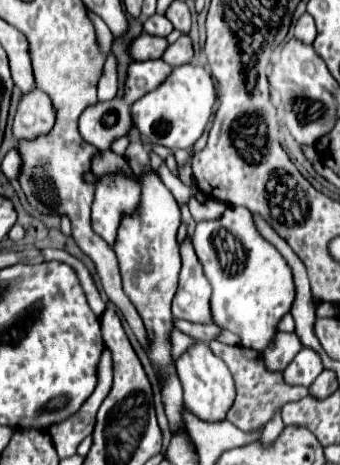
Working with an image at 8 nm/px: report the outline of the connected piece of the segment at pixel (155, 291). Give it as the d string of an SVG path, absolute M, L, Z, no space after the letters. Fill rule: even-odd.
M155 169L141 173L139 183L141 183L141 203L139 203L139 207L131 215L123 215L123 219L119 223L117 239L113 243L113 251L115 251L117 259L119 259L119 269L121 269L121 279L123 279L123 291L131 299L131 303L135 305L135 309L139 311L139 315L141 315L145 327L147 327L149 339L153 343L151 349L149 349L149 359L153 361L157 373L165 381L163 391L161 391L163 393L163 403L165 403L165 411L167 411L167 417L169 417L171 431L177 431L177 429L185 429L185 423L181 419L183 391L181 391L181 383L179 383L179 377L177 377L177 371L175 371L175 363L171 361L171 355L169 355L169 333L173 329L171 299L173 299L175 289L177 289L177 275L179 275L179 269L181 269L179 243L177 243L177 229L181 225L181 211L179 211L179 205L177 205L175 197L163 185L163 181L161 181L161 177L157 175Z

